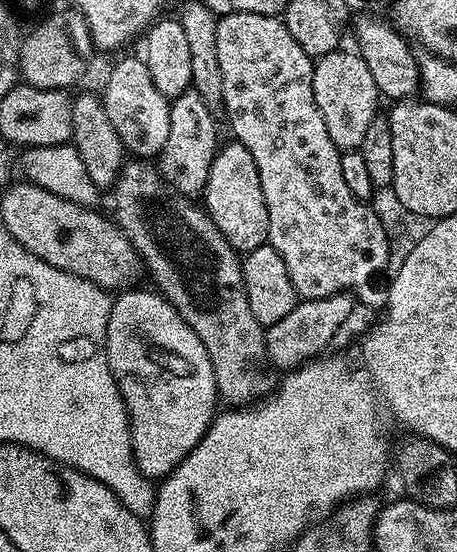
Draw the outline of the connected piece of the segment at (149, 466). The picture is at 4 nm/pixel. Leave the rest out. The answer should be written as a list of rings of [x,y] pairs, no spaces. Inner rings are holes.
[[[130,288],[118,296],[121,298],[113,301],[111,315],[107,319],[105,354],[109,356],[113,378],[127,407],[137,470],[144,477],[160,479],[167,476],[197,446],[199,439],[203,439],[215,416],[213,404],[218,404],[219,398],[211,359],[207,359],[207,351],[203,343],[199,343],[199,335],[191,331],[189,324],[160,292],[148,293],[141,288]]]

